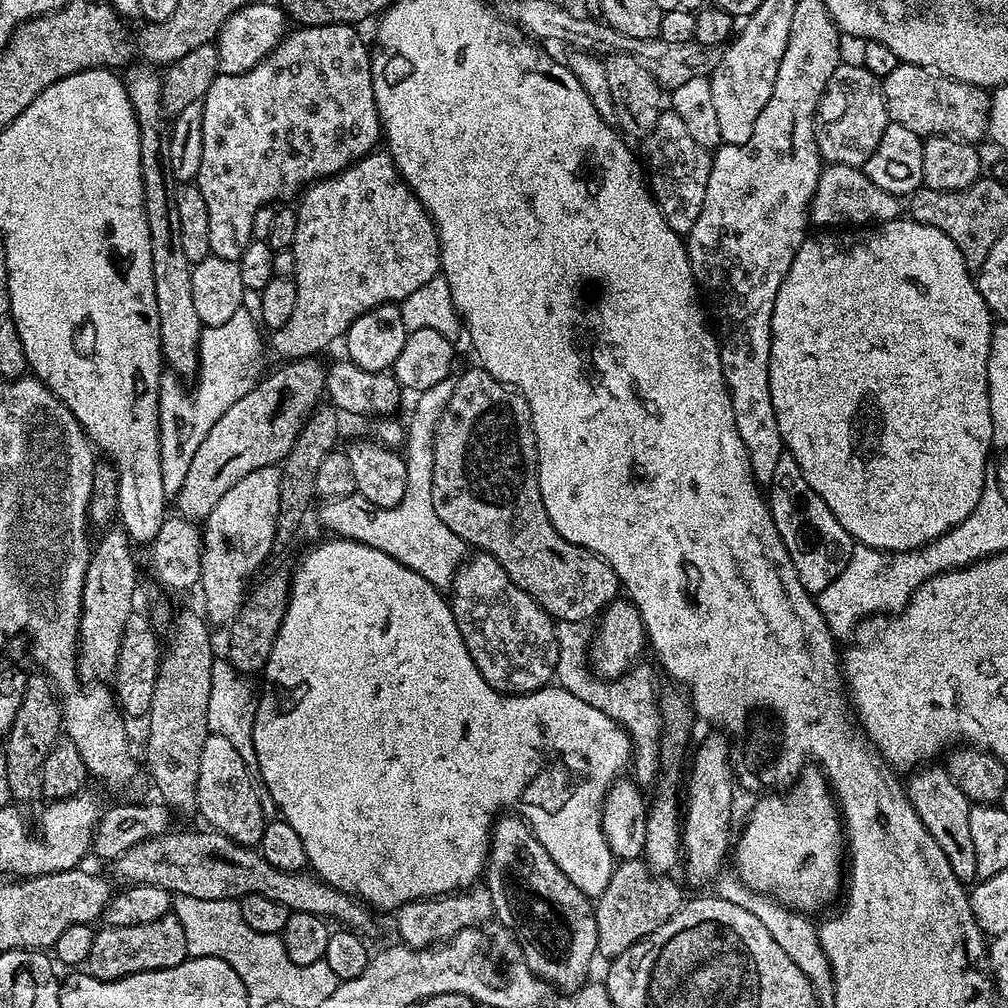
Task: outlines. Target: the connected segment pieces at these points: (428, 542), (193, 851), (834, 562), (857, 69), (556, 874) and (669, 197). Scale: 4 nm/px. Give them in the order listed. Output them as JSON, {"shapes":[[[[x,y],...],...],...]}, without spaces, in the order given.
{"shapes":[[[[450,375],[415,397],[414,412],[405,427],[406,489],[397,506],[376,507],[355,492],[344,499],[323,501],[318,510],[318,520],[330,531],[328,533],[390,554],[441,590],[451,585],[456,571],[466,559],[464,540],[458,538],[458,534],[454,534],[454,530],[450,530],[434,510],[434,434],[446,410],[446,402],[450,402],[450,394],[454,394],[455,385],[456,376]]],[[[169,830],[161,836],[150,838],[126,850],[124,856],[117,857],[114,861],[116,872],[129,885],[157,884],[176,896],[239,901],[240,897],[253,892],[262,894],[262,898],[282,902],[289,912],[314,914],[329,922],[337,920],[340,923],[337,925],[352,930],[364,930],[360,928],[371,926],[373,913],[367,904],[330,886],[311,871],[283,872],[278,870],[278,866],[270,866],[270,862],[266,862],[255,847],[234,842],[215,830],[203,831]]],[[[780,456],[772,480],[766,485],[766,499],[774,526],[794,562],[794,570],[798,570],[798,582],[802,582],[808,592],[818,594],[826,590],[826,586],[830,586],[830,582],[834,582],[842,570],[846,570],[854,541],[842,522],[830,514],[830,506],[826,506],[826,502],[814,494],[805,477],[800,480],[801,476],[802,470],[792,456]]],[[[860,62],[839,64],[816,107],[816,144],[821,157],[828,164],[863,169],[889,123],[881,77],[870,74]]],[[[515,814],[501,815],[499,819],[493,823],[490,833],[488,858],[486,861],[486,887],[490,890],[490,898],[492,899],[494,910],[496,911],[495,919],[505,926],[514,926],[516,940],[522,946],[522,954],[526,958],[526,962],[530,966],[530,970],[533,974],[535,974],[539,980],[547,982],[553,989],[561,988],[562,991],[568,992],[567,994],[575,994],[589,979],[588,971],[592,968],[592,959],[597,959],[598,956],[596,910],[590,897],[586,894],[582,894],[582,890],[578,890],[578,886],[574,886],[574,882],[570,882],[570,878],[566,878],[566,874],[562,874],[562,870],[558,870],[558,862],[554,862],[554,858],[550,858],[550,854],[546,854],[546,846],[542,846],[542,842],[538,842],[538,838],[532,832],[531,828],[529,828],[528,823]]],[[[671,110],[661,111],[654,130],[649,136],[643,137],[642,144],[642,168],[658,210],[662,210],[662,218],[670,222],[673,230],[686,234],[694,222],[698,222],[698,214],[702,214],[702,202],[706,202],[706,186],[710,182],[712,165],[709,149],[698,146],[698,142],[690,138],[682,118],[678,118],[678,114]]]]}

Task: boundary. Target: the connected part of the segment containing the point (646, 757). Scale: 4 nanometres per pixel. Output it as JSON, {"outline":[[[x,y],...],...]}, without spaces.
{"outline":[[[562,620],[556,624],[558,638],[558,662],[556,663],[555,683],[561,688],[570,690],[574,698],[582,698],[582,702],[590,702],[590,706],[598,706],[602,714],[620,724],[632,737],[631,763],[636,764],[637,785],[651,785],[658,775],[658,761],[660,758],[660,706],[656,680],[648,668],[633,666],[624,673],[612,679],[604,679],[592,671],[586,659],[586,642],[591,641],[593,629],[583,620],[570,622]]]}

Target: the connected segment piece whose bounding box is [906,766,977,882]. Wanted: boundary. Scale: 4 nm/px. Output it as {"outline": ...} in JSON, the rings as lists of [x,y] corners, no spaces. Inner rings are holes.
{"outline":[[[921,766],[911,773],[906,780],[906,791],[912,798],[912,805],[918,818],[930,830],[934,842],[942,846],[942,854],[950,861],[950,868],[958,878],[965,882],[977,879],[976,863],[974,862],[974,838],[970,838],[970,810],[972,804],[958,790],[954,778],[950,778],[947,767],[932,768],[936,766]]]}

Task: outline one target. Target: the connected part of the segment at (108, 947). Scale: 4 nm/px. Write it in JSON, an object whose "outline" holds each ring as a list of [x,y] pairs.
{"outline":[[[169,914],[158,918],[156,922],[146,922],[138,926],[101,927],[94,938],[86,971],[99,980],[117,980],[139,972],[173,968],[187,959],[189,954],[186,950],[186,934],[182,934],[178,918]]]}

